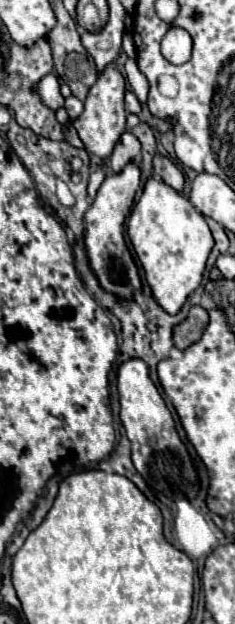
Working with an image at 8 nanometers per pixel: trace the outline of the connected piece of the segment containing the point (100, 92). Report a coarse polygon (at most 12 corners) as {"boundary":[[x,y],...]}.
{"boundary":[[109,64],[71,124],[109,160],[125,132],[125,78]]}

